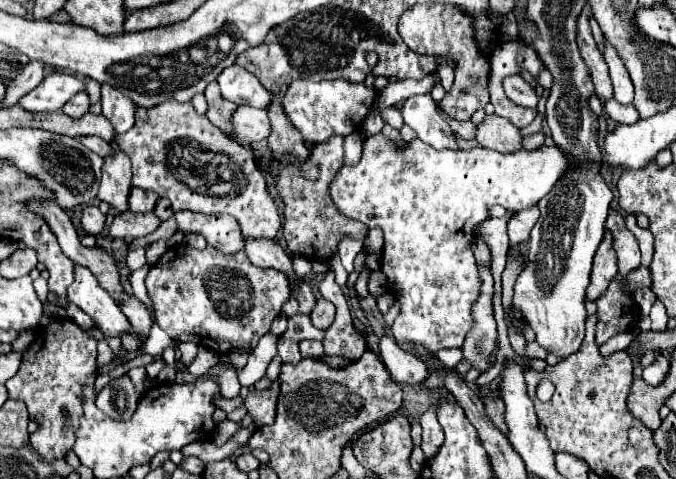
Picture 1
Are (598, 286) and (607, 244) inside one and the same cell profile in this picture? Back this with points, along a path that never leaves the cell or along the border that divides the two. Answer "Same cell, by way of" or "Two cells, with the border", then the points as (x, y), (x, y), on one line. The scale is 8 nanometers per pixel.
Same cell, by way of (599, 280)

